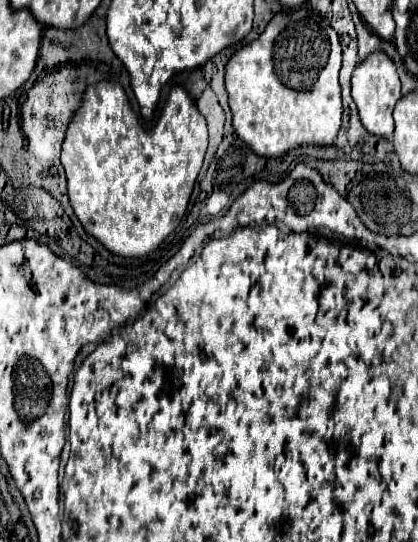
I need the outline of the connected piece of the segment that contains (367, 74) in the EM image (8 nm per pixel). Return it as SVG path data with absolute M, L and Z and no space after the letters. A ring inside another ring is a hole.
M376 51L370 53L362 63L352 73L352 99L358 107L360 121L362 125L372 133L380 137L390 137L394 131L394 121L392 121L392 111L400 99L400 79L396 73L394 61L384 53Z

